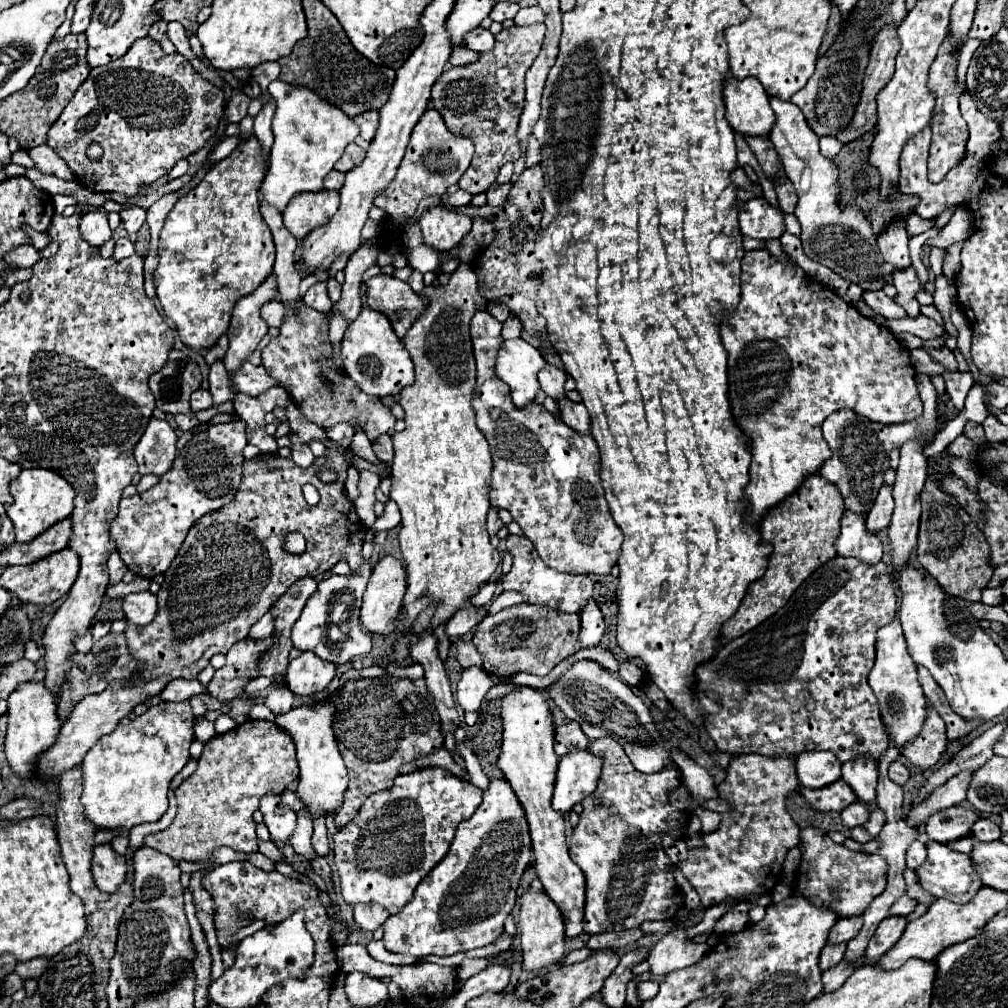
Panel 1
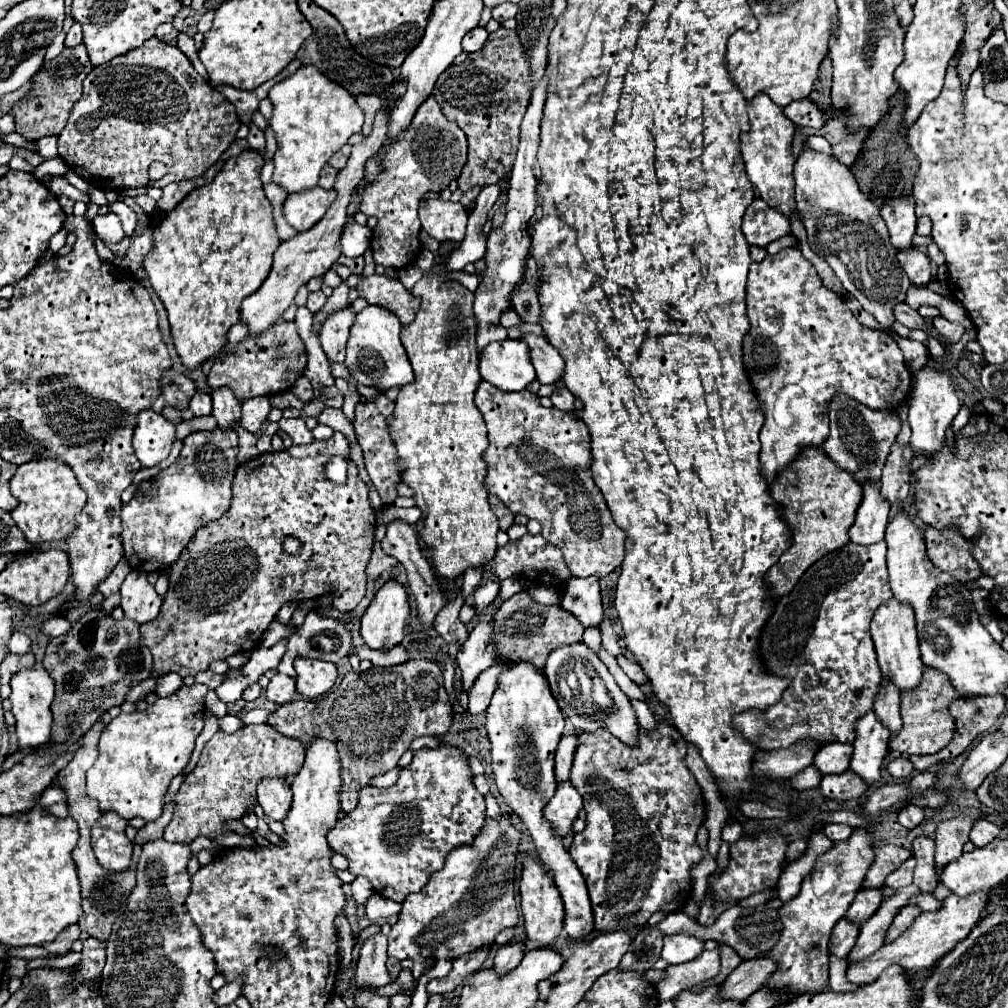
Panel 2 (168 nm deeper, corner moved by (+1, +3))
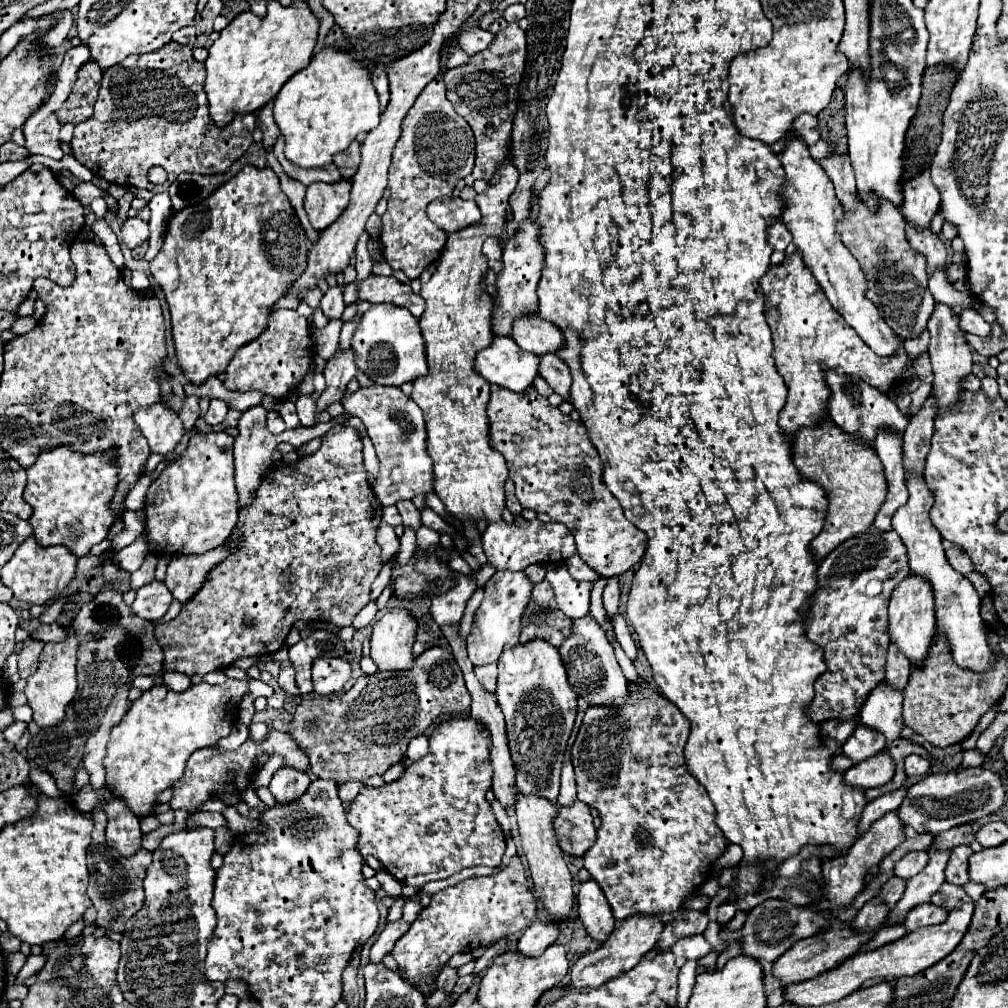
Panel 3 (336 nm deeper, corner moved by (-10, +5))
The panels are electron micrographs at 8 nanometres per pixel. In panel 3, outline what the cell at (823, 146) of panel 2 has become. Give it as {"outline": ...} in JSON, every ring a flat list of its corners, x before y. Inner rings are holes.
{"outline":[[818,140,814,146,810,146,810,154,814,160,822,160,824,156,830,154,830,150,832,150,832,146,826,140]]}

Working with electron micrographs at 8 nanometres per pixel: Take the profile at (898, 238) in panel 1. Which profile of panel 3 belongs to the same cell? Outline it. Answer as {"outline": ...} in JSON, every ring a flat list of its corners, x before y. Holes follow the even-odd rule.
{"outline":[[928,170,916,176,916,180,910,180,904,186,902,194,904,194,904,202,900,206,900,212,904,220,914,228,930,226,934,214,940,208,940,194,936,192,936,186,928,176]]}

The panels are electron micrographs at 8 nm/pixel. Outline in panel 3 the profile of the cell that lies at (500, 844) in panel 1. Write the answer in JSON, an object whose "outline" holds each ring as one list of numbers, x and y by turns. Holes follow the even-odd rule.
{"outline":[[518,856,492,876,474,876,458,882,452,888,432,894,430,904,422,908,410,930,398,938,392,956,404,970,408,982,420,982,420,992,434,992,432,970,446,964,458,952,472,952,480,946,490,946,504,936,514,936,526,930,536,916,536,900,528,888,526,872]]}

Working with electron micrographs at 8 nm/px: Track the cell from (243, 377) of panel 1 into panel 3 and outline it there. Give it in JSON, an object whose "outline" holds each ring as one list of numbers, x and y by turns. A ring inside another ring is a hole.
{"outline":[[274,310,268,318,266,330,252,342,244,344,226,368,224,386,236,392,260,390,268,396,282,398,298,388,302,378,308,374,314,360,310,324,296,310]]}

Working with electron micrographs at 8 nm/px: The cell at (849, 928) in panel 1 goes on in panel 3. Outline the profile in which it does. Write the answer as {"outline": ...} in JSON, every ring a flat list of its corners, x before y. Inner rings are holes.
{"outline":[[892,876,892,878,878,890,878,898,882,898,884,904,886,904,888,908,892,908,892,906,900,900,900,896,902,896,902,892,904,892,904,884,906,884,906,880]]}

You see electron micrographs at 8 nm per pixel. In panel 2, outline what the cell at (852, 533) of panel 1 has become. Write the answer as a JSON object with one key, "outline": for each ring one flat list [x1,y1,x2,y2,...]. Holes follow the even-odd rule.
{"outline":[[879,482,877,486,865,486,863,490,865,490,863,502,857,510,857,518,849,530,849,536,851,536,851,542,869,546,883,540,891,506,889,502,885,502,885,498,881,498]]}

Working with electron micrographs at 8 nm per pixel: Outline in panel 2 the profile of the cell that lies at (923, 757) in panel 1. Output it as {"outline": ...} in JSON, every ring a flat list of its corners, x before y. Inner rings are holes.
{"outline":[[925,668,917,690,905,690,905,694,901,694,903,726,889,740,889,750,897,750,901,754,937,754,939,750,943,750,951,742,955,730,955,722,949,714,949,702,957,698,961,696,957,694,957,690,953,690,945,674,933,668]]}

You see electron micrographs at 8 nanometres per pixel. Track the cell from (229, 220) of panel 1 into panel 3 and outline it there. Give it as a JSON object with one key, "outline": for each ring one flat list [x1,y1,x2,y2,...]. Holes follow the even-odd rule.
{"outline":[[244,166,200,204,174,212,164,244,150,262,150,272,166,294,178,364,190,382,202,384,208,376,224,372,236,350,266,328,270,308,280,298,280,292,284,292,284,284,304,272,308,244,310,240,290,200,280,190,278,176,272,168]]}

